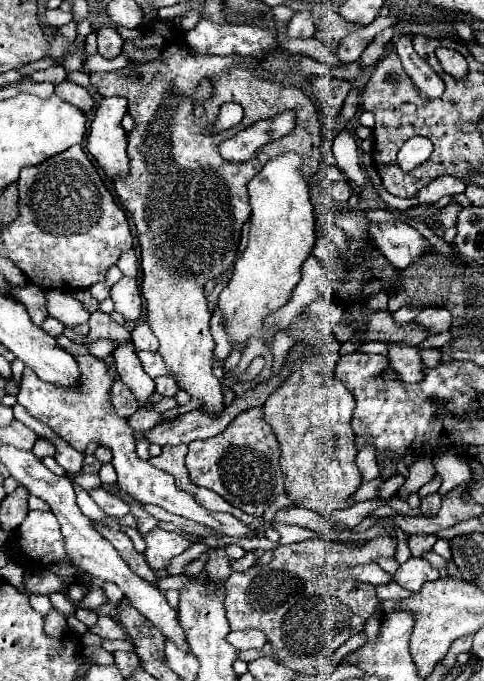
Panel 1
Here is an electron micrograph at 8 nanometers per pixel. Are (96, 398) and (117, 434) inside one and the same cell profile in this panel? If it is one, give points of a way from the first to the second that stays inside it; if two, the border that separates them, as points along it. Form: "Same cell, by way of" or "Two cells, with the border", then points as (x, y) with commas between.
Same cell, by way of (108, 415)

